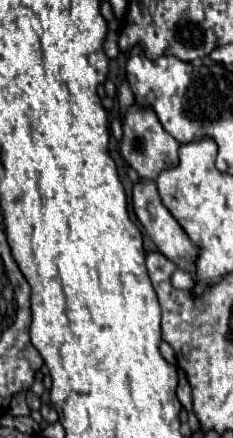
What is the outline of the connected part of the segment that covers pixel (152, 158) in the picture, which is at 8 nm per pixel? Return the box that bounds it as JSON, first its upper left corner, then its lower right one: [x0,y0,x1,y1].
[121,104,179,180]

